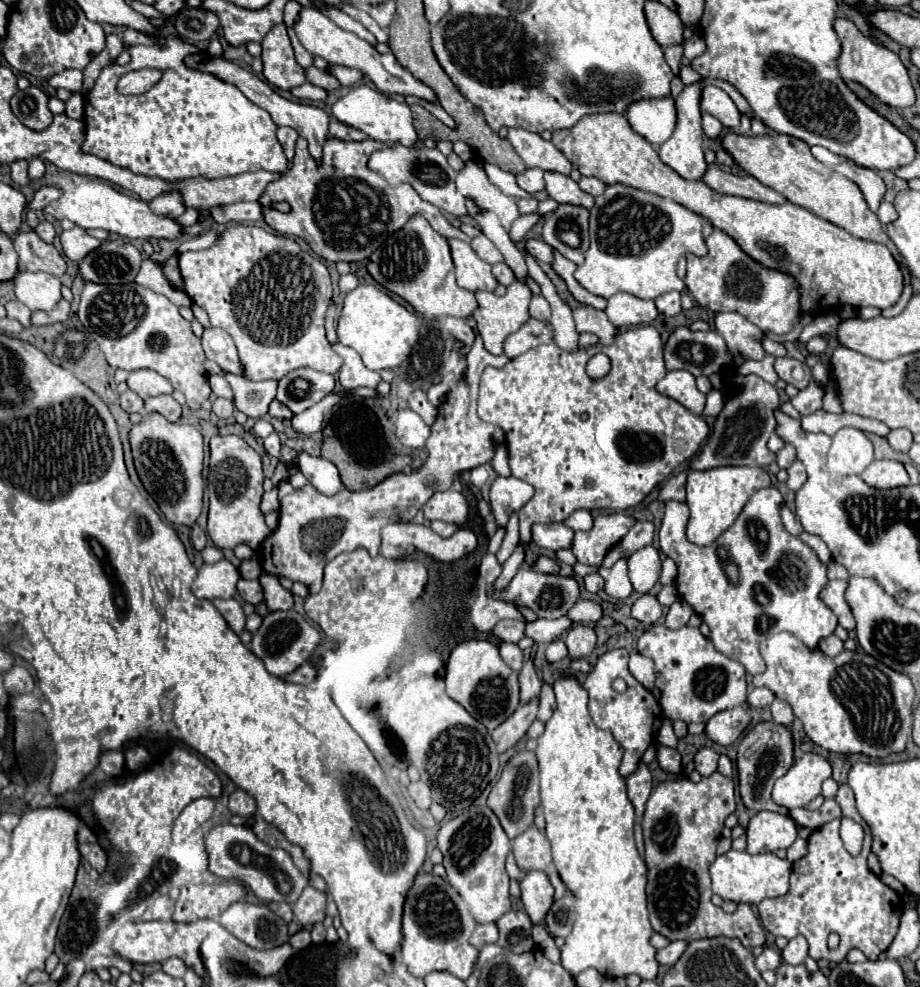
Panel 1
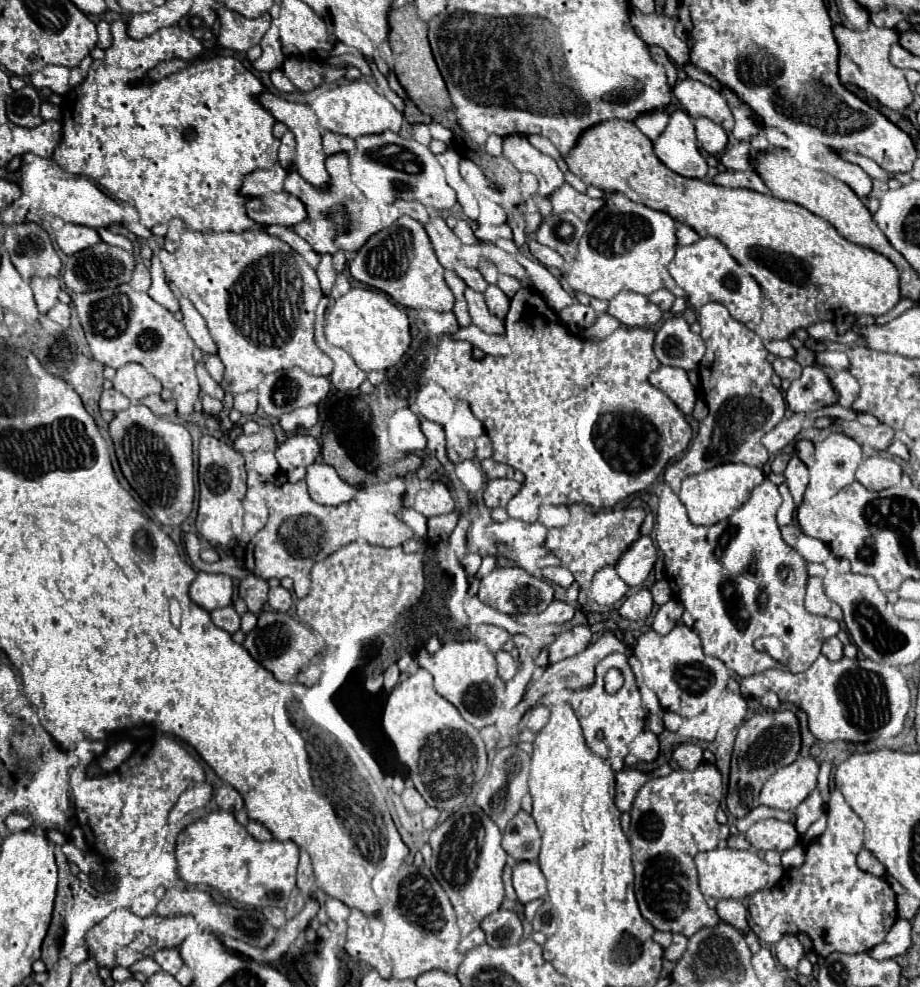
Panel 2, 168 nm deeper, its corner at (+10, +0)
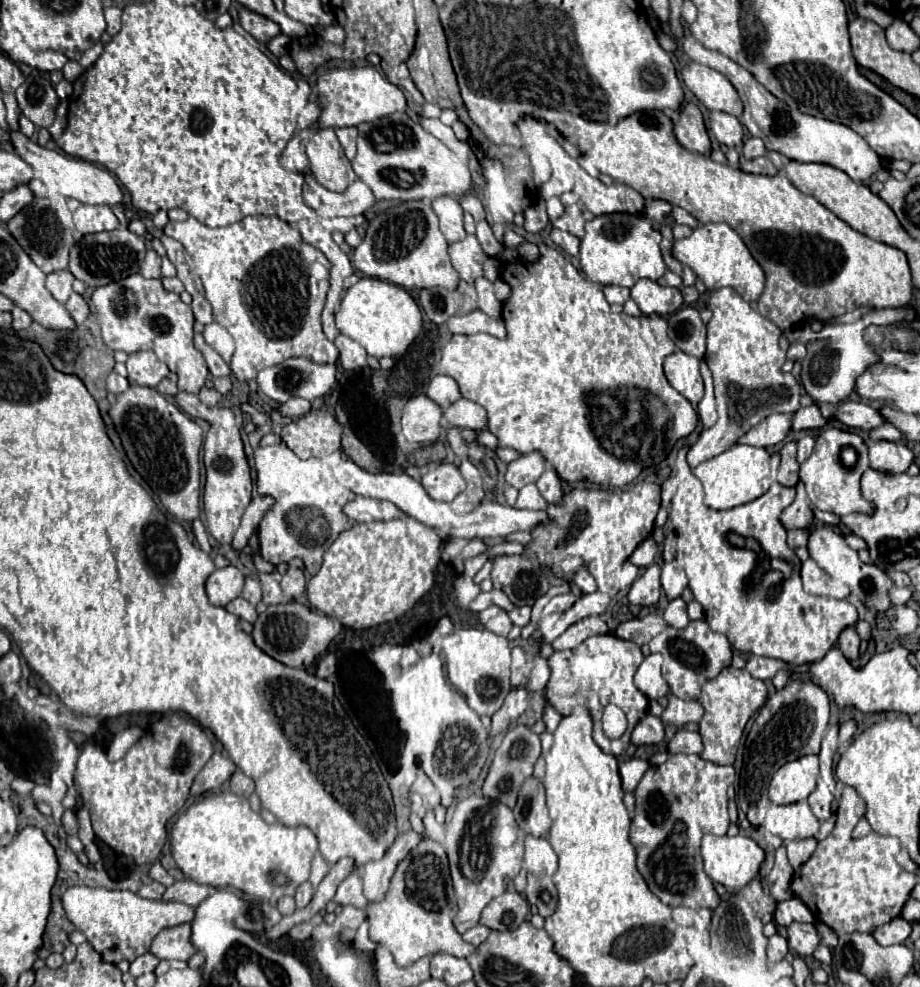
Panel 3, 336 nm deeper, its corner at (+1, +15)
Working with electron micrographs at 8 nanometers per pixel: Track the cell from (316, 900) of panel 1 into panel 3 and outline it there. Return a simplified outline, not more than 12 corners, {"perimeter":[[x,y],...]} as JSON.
{"perimeter":[[311,882],[297,888],[297,908],[305,908],[311,902],[315,890]]}

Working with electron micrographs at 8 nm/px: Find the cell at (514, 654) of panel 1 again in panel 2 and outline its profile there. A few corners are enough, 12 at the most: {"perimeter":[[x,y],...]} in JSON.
{"perimeter":[[508,651],[496,653],[498,675],[504,681],[516,675],[518,663]]}

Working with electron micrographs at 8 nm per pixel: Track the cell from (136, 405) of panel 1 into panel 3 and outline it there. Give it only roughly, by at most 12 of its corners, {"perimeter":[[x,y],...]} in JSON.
{"perimeter":[[111,372],[107,390],[121,394],[131,386],[129,380]]}

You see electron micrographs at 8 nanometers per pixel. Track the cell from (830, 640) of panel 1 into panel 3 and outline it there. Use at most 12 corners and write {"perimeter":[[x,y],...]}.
{"perimeter":[[855,628],[839,634],[837,646],[845,658],[859,656],[859,636]]}

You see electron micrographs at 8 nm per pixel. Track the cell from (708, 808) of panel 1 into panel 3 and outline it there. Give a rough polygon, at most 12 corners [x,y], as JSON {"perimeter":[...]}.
{"perimeter":[[673,754],[635,788],[629,838],[663,904],[719,906],[705,834],[733,765]]}

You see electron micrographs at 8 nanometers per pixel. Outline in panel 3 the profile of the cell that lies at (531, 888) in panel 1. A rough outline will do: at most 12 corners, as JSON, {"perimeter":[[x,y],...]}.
{"perimeter":[[527,836],[523,868],[553,876],[557,856],[547,838]]}

